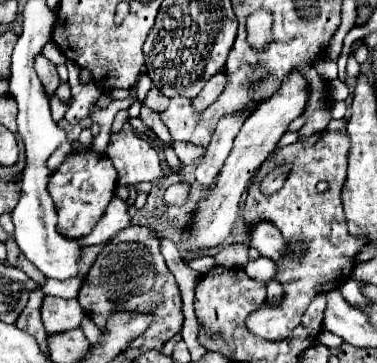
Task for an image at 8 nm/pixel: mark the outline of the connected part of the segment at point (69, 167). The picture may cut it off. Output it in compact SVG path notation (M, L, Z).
M72 152L64 164L50 176L48 192L58 210L58 232L66 238L82 238L92 232L106 206L114 198L114 190L118 184L118 172L106 160L104 154L98 152Z

